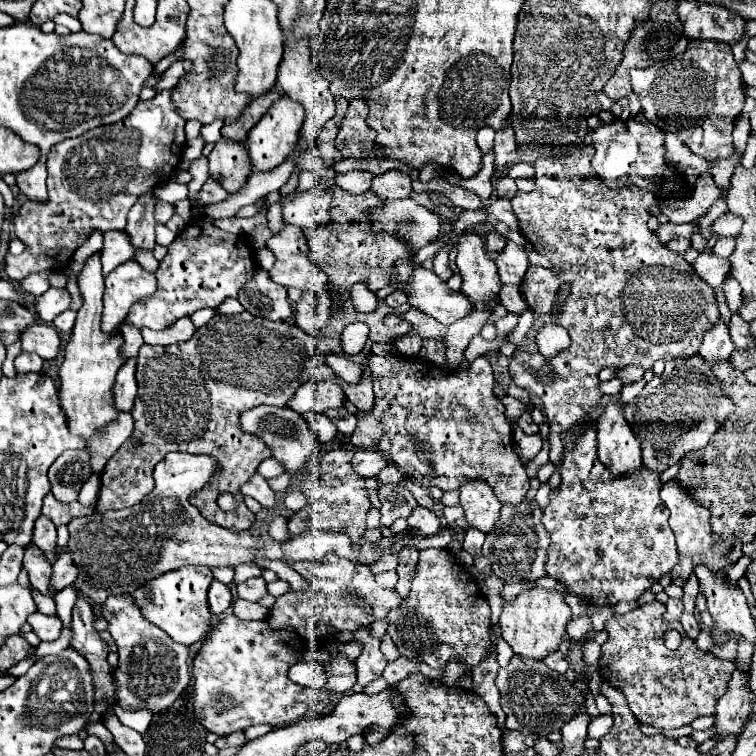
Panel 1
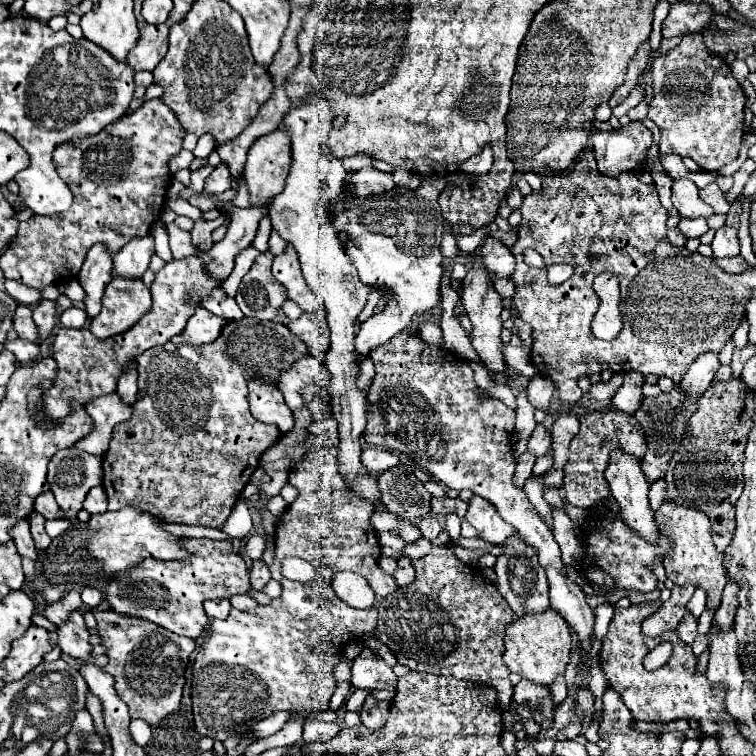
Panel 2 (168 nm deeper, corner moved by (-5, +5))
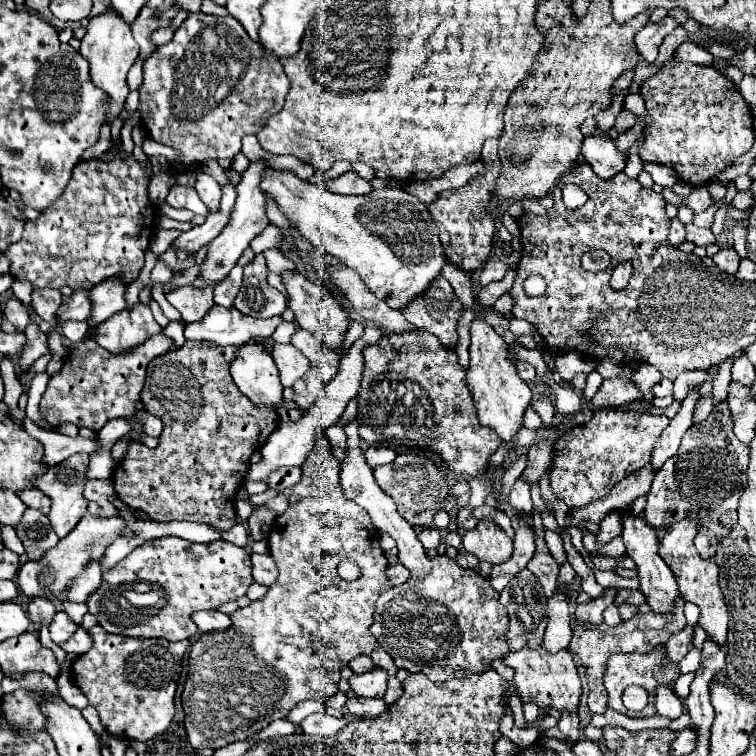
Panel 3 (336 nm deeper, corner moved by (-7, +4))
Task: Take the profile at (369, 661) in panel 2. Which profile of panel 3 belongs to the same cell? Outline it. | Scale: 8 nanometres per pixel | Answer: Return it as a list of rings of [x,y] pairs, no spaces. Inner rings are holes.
[[[374,668],[366,674],[354,674],[348,682],[356,696],[362,698],[382,698],[386,692],[386,680],[388,674],[382,668]]]

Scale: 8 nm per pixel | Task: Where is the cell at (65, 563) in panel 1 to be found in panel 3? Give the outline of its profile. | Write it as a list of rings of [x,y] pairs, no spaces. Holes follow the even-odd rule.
[[[34,598],[28,604],[28,616],[30,616],[36,632],[40,632],[42,622],[50,624],[52,618],[54,618],[54,614],[56,614],[56,608],[54,608],[52,600],[48,600],[48,598]]]

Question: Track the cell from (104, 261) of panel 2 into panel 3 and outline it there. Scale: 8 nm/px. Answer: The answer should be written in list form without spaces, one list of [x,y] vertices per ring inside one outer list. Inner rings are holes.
[[[76,290],[74,296],[70,298],[70,302],[62,304],[56,310],[56,318],[60,324],[66,324],[66,320],[86,320],[90,314],[90,298],[88,298],[90,290]]]

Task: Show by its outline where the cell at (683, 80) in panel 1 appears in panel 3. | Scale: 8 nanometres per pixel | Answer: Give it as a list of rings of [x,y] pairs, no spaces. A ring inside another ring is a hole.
[[[672,56],[668,62],[664,62],[662,70],[658,70],[652,78],[640,84],[640,96],[646,102],[646,114],[650,118],[650,124],[644,124],[642,128],[644,144],[640,146],[638,154],[642,162],[654,162],[674,168],[676,176],[682,182],[688,182],[692,186],[708,184],[716,174],[728,168],[738,156],[746,154],[754,144],[750,106],[736,90],[734,82],[730,82],[724,74],[710,66],[680,62],[676,56]]]

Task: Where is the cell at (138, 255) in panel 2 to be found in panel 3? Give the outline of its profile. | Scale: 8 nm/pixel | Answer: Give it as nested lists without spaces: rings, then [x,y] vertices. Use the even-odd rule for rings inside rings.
[[[106,280],[98,286],[92,288],[90,292],[90,300],[92,300],[92,312],[90,312],[90,326],[102,324],[104,320],[108,320],[114,312],[124,310],[126,302],[124,302],[124,292],[126,286],[118,280]]]

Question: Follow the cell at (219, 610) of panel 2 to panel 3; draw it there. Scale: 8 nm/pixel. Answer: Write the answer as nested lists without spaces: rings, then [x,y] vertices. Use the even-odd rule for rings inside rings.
[[[202,610],[194,612],[192,616],[194,624],[198,626],[200,632],[210,632],[210,630],[222,630],[230,626],[230,618],[218,610]]]

